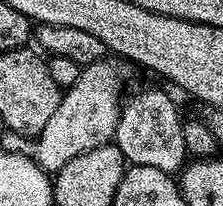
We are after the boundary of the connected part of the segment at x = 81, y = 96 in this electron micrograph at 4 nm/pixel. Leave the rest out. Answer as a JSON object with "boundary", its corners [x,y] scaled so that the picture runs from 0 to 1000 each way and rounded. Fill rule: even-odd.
{"boundary":[[[430,306],[359,330],[345,388],[269,466],[256,539],[238,539],[220,597],[202,597],[152,689],[148,762],[193,825],[260,830],[309,772],[475,704],[511,670],[543,544],[534,393],[511,345],[471,320]]]}

